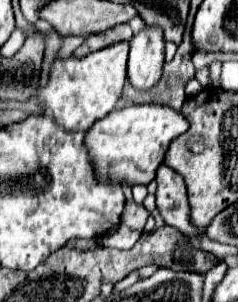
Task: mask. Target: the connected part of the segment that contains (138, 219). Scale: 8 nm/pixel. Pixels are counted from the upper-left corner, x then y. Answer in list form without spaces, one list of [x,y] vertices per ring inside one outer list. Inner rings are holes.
[[[128,203],[122,211],[122,223],[134,231],[142,231],[144,229],[144,223],[148,219],[148,211],[144,205],[138,205],[138,203]]]

